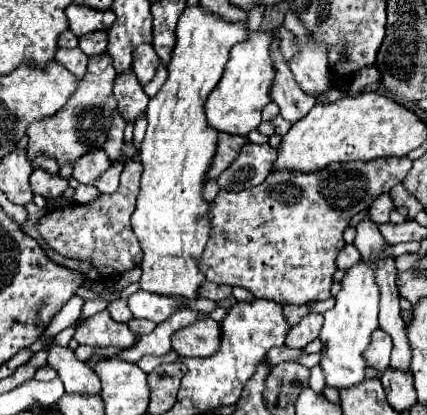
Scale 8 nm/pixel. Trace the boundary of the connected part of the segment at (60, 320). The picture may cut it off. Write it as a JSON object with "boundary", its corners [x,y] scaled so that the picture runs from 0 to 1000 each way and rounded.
{"boundary":[[[173,711],[173,716],[145,740],[145,749],[141,749],[136,759],[126,759],[126,769],[117,773],[117,783],[103,793],[103,798],[108,798],[108,817],[112,817],[117,807],[126,812],[126,807],[141,802],[145,793],[173,783],[173,778],[183,773],[183,764],[187,764],[192,735],[197,735],[197,725],[192,725],[183,711]]]}

